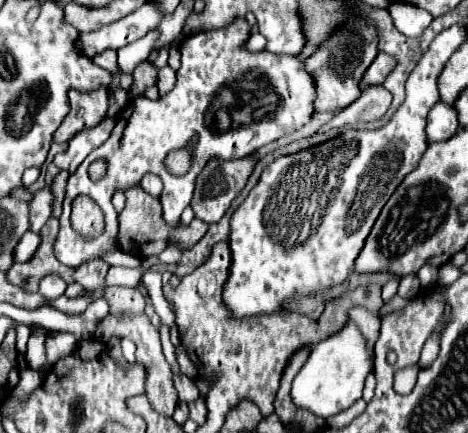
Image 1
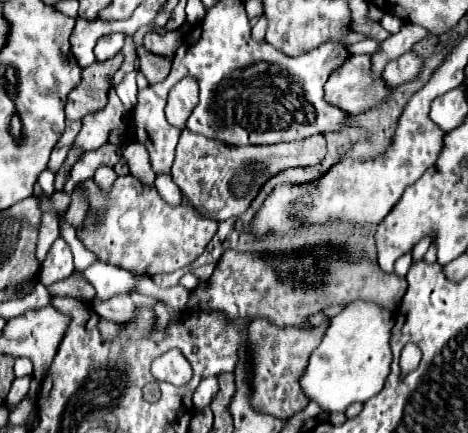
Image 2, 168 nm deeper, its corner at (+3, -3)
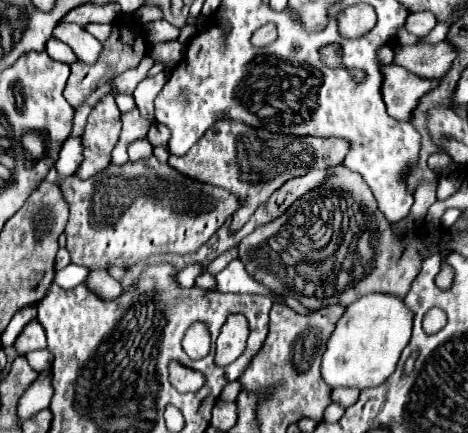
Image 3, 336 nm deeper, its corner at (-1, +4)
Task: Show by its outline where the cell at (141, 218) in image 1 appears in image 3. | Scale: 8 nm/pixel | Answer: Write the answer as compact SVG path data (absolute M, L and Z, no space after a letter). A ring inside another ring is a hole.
M148 157L136 163L128 161L124 165L108 165L108 169L96 173L94 177L88 177L86 181L72 175L62 181L60 189L70 207L70 217L64 233L68 237L66 247L72 255L72 263L90 269L108 269L112 265L132 267L134 263L160 253L196 253L240 207L236 197L228 191L192 181L180 175L170 165L160 163L156 157Z

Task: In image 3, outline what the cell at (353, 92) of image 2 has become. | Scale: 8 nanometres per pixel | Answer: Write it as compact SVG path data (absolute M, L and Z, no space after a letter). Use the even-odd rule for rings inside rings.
M394 63L380 65L380 71L384 73L384 85L380 93L388 107L388 115L398 121L408 121L418 99L438 85L438 81L416 77Z

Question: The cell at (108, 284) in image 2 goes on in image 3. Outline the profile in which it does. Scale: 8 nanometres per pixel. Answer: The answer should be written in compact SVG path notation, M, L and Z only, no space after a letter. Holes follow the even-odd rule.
M70 263L68 267L64 267L62 271L56 271L56 277L54 277L54 283L58 283L60 287L64 289L70 289L70 287L76 287L80 283L86 283L86 275L90 275L92 269L84 267L84 265L76 265L76 263Z

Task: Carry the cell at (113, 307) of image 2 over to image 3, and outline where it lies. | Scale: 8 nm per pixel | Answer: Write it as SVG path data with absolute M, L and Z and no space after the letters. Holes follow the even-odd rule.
M104 269L92 271L90 277L88 277L88 281L86 281L86 285L88 285L98 297L102 297L104 301L112 301L112 299L120 297L120 293L124 291L122 285L120 285L120 281L112 279L112 277L108 275L108 271L104 271Z

